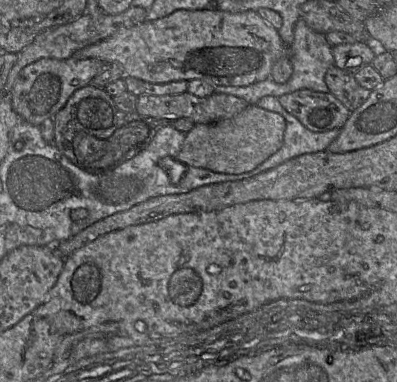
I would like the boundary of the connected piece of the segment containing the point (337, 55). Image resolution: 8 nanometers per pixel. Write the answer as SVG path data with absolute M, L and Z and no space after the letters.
M365 41L332 46L335 66L349 73L356 73L370 65L375 54Z

